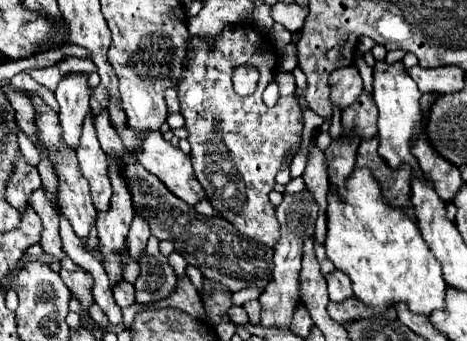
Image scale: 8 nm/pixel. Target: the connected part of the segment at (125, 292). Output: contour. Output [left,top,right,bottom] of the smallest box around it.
[111,281,135,309]

